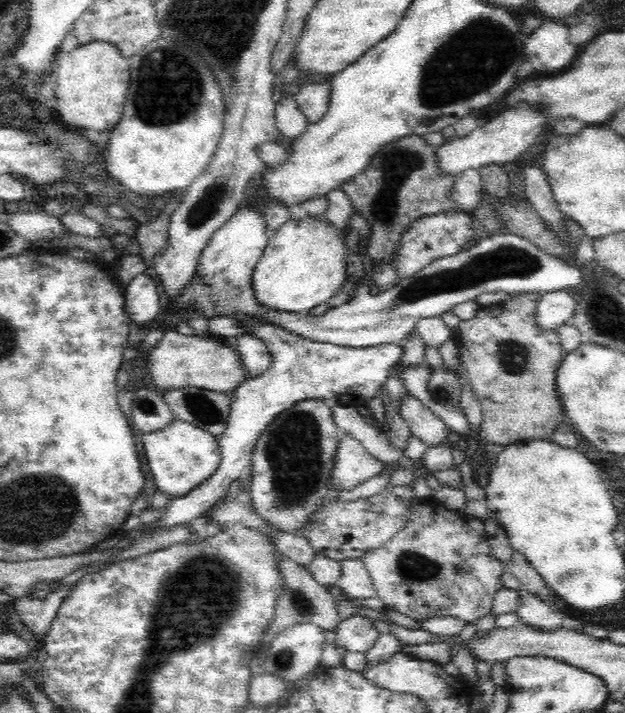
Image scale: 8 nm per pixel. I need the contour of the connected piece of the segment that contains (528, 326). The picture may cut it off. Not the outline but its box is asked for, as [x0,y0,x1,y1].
[456,294,565,445]

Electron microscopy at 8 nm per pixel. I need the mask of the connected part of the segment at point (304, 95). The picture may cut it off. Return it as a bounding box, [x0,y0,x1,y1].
[295,82,331,124]

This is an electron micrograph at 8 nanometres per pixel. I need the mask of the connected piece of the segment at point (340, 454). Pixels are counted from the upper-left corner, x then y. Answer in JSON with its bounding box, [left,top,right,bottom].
[332,434,384,491]

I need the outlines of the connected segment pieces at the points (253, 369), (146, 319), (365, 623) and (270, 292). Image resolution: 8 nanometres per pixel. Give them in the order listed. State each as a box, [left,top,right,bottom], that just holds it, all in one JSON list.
[[236,333,273,379],[125,274,160,325],[331,615,380,652],[252,216,351,312]]

